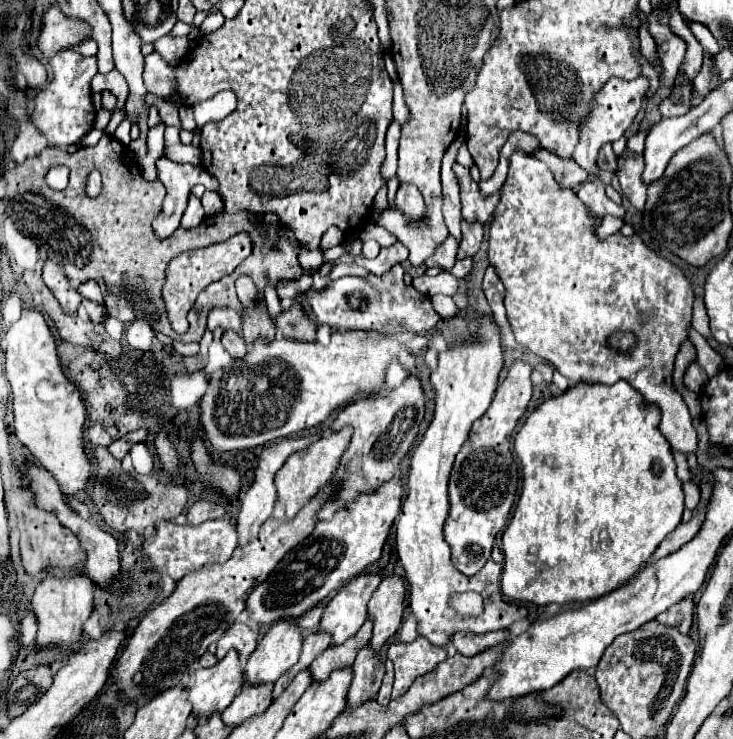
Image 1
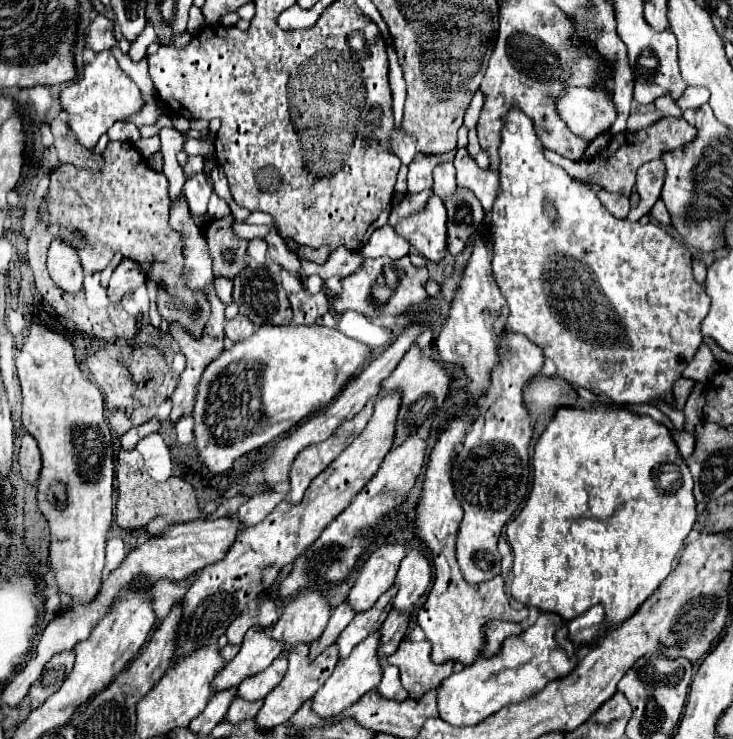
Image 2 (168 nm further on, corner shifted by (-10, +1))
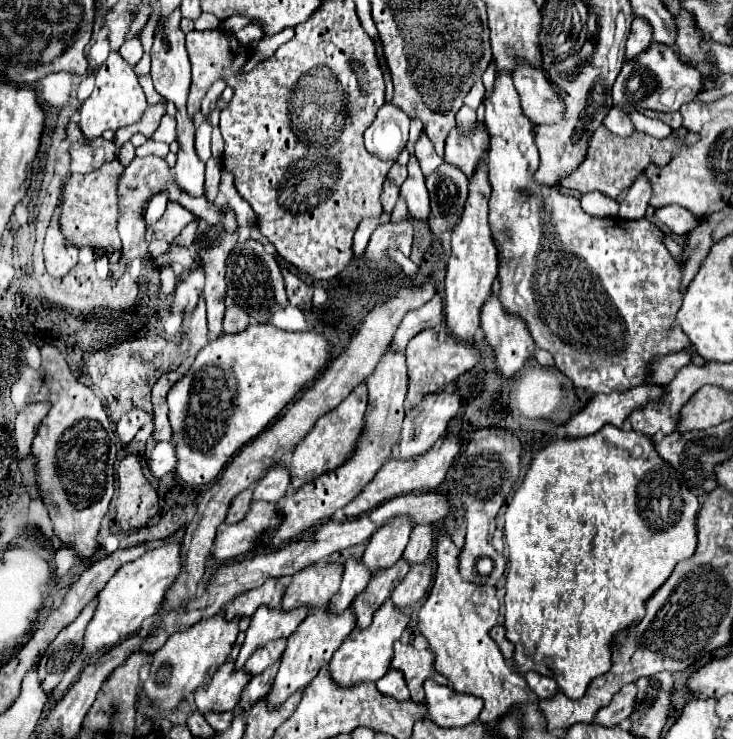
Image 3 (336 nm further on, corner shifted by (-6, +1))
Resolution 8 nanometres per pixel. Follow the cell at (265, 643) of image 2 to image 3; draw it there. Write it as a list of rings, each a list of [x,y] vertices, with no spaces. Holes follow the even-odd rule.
[[[261,606],[251,616],[251,624],[245,632],[245,642],[235,660],[235,668],[243,668],[245,662],[251,658],[251,654],[257,652],[259,648],[263,648],[265,644],[269,644],[277,638],[289,638],[297,630],[297,626],[305,620],[305,616],[307,616],[307,610],[303,610],[303,608],[281,614],[279,608],[269,610],[269,608]]]

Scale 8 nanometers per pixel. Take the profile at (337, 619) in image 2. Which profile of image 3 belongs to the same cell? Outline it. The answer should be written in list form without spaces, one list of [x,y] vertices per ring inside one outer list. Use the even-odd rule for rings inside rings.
[[[349,560],[343,572],[341,588],[335,594],[335,600],[331,600],[331,612],[335,614],[345,612],[353,602],[353,598],[365,590],[365,586],[369,584],[369,578],[371,574],[367,574],[367,568],[361,564],[361,560]]]

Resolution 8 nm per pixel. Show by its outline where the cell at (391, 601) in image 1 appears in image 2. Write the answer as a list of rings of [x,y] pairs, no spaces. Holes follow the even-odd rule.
[[[417,548],[409,550],[409,554],[401,560],[401,568],[395,578],[399,592],[393,600],[393,606],[403,608],[403,610],[411,610],[419,602],[423,592],[427,590],[429,582],[431,582],[429,558]]]

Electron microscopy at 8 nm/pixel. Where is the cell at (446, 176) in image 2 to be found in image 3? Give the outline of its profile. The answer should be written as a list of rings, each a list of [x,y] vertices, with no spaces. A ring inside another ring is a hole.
[[[421,136],[419,142],[415,144],[415,156],[417,156],[425,176],[431,176],[437,170],[437,166],[443,164],[443,158],[435,152],[435,148],[431,146],[431,142],[425,136]]]

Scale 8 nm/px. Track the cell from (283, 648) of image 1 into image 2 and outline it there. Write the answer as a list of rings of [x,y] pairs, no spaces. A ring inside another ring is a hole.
[[[305,592],[291,598],[283,610],[279,622],[271,628],[275,640],[287,644],[285,654],[295,644],[311,644],[323,634],[331,616],[331,606],[321,592]]]

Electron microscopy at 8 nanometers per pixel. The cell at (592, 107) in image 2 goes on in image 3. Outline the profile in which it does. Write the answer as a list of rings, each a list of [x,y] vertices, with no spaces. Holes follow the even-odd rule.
[[[519,64],[513,72],[515,88],[521,96],[523,114],[535,124],[557,124],[563,120],[565,104],[555,86],[539,68]]]

